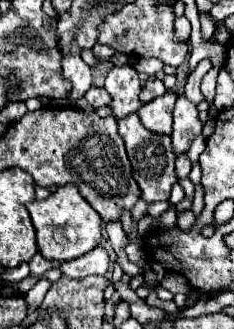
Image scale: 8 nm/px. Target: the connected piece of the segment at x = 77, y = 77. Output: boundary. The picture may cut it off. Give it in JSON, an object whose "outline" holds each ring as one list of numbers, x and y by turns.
{"outline":[[67,55,63,61,63,69,65,69,65,77,73,81,73,93,69,95,69,103,75,103,91,87,91,67,83,63,79,55]]}

